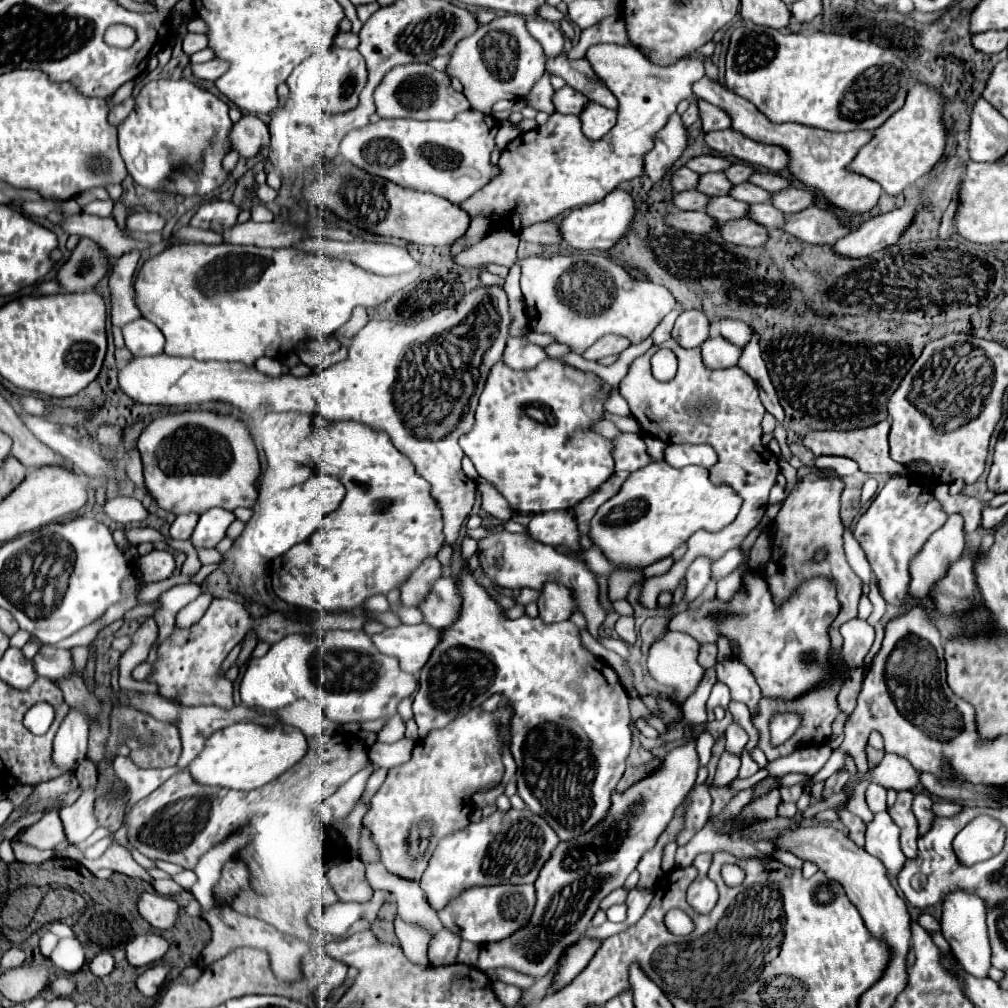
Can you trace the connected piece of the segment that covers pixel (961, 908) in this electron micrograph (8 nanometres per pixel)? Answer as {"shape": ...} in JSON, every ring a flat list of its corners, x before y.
{"shape":[[953,890,947,892,943,896,943,904,941,904,941,932,945,936,945,940,951,946,953,956,957,958,957,962,973,976,977,978,985,978,987,970,991,968,991,948,989,948,989,936,987,936,987,928,985,928,985,902,973,894,973,892,965,892,965,890]]}

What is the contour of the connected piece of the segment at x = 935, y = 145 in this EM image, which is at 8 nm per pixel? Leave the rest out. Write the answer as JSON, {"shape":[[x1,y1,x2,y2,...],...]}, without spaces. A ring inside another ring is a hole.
{"shape":[[923,84,913,86,907,92,903,108,893,112,893,116,889,116,877,130,873,130,873,138,857,152,847,170,881,184,887,194,899,194,903,188,927,174,941,156,945,146,941,106,943,100,939,92,929,92]]}

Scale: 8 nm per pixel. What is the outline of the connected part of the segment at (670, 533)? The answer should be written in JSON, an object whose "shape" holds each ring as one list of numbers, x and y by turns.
{"shape":[[665,460,663,462,651,462,645,468,639,468,629,474,629,478,623,482,621,490,607,500,597,514,591,520,591,542,605,554,609,562,621,568,641,570,653,564,659,558,671,556,671,552,687,542,687,538,697,530,709,530,717,532,731,524,741,508,741,498,729,488,729,486,715,486,709,482,709,472,701,466,687,466,687,468,671,468]]}

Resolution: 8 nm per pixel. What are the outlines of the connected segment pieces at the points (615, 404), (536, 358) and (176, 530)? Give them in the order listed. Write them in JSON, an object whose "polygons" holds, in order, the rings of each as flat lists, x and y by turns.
{"polygons":[[[615,390,615,392,613,392,613,396,611,396,611,400,607,402,607,412,617,414,617,416,631,416,629,406,627,406,627,402,621,398,619,390]],[[509,338,503,354,503,362,513,370,529,370,535,368,547,354,541,346,527,342,527,338]],[[181,514,181,516,177,516,175,522,171,524,169,536,173,540,189,540,197,520,199,520,199,514]]]}

